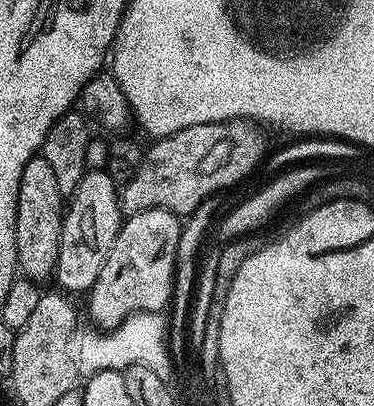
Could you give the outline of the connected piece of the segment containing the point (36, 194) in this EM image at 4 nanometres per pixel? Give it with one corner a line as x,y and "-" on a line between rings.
36,156
24,164
24,172
20,176
20,188
16,200
16,252
18,253
18,270
33,282
42,284
54,273
54,265
58,259
58,244
62,231
64,213
64,197
56,184
51,165
41,156

